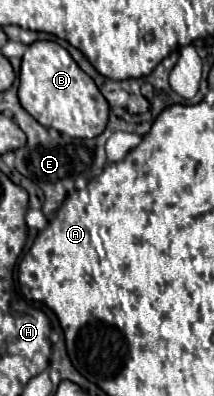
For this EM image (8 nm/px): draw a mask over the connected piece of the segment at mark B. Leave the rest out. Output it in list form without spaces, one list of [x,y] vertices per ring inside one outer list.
[[[33,42],[23,60],[19,72],[19,102],[21,106],[45,128],[55,128],[71,138],[95,138],[99,136],[109,118],[109,106],[95,82],[77,66],[71,54],[57,42]]]

